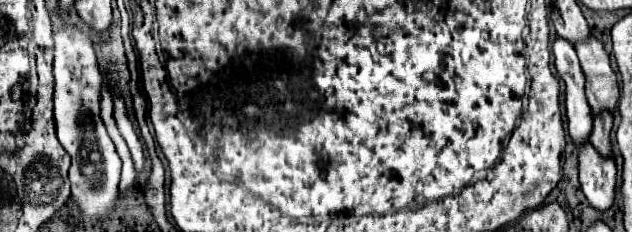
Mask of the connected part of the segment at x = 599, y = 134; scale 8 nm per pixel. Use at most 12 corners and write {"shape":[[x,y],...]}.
{"shape":[[595,114],[591,144],[603,158],[613,158],[609,138],[613,116]]}

